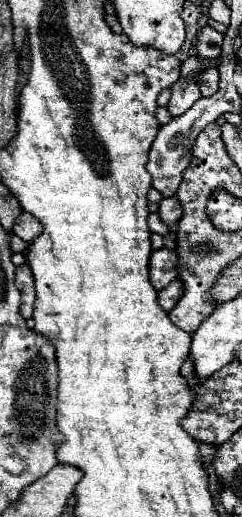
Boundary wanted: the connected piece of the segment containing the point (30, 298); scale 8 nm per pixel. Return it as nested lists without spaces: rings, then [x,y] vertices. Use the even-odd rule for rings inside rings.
[[[24,263],[16,269],[16,287],[22,295],[22,305],[20,305],[20,313],[24,319],[32,317],[32,309],[34,309],[34,299],[36,299],[36,291],[34,291],[34,279],[32,279],[32,271],[30,267]]]

